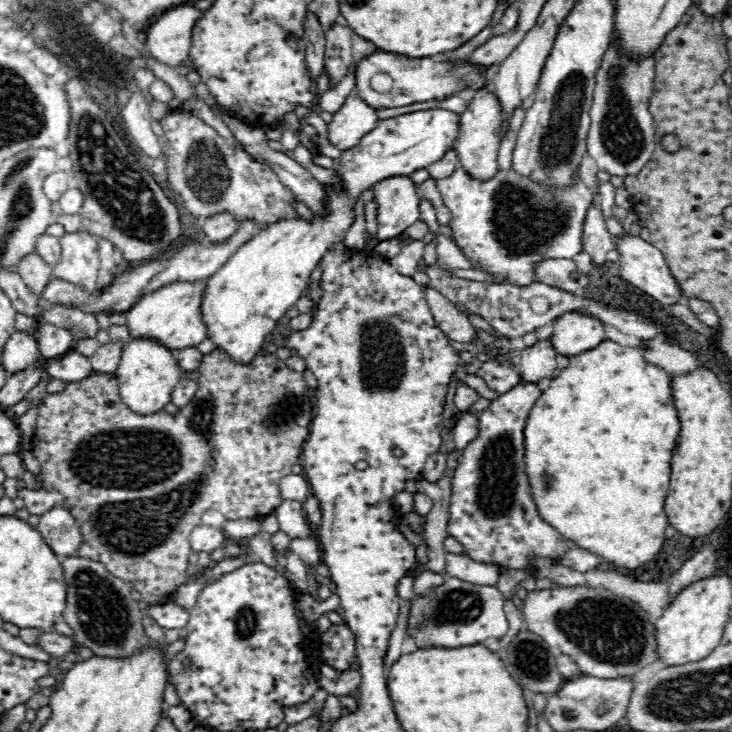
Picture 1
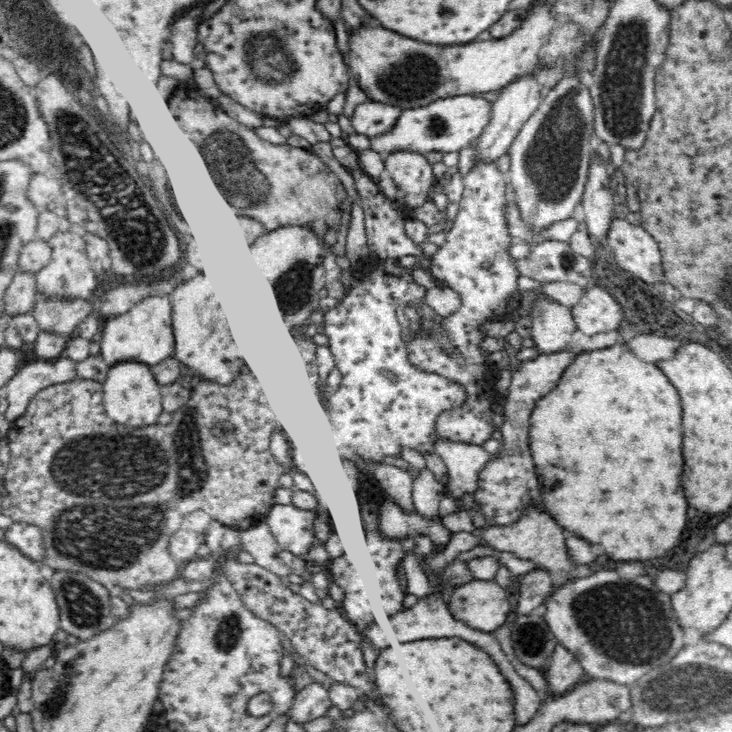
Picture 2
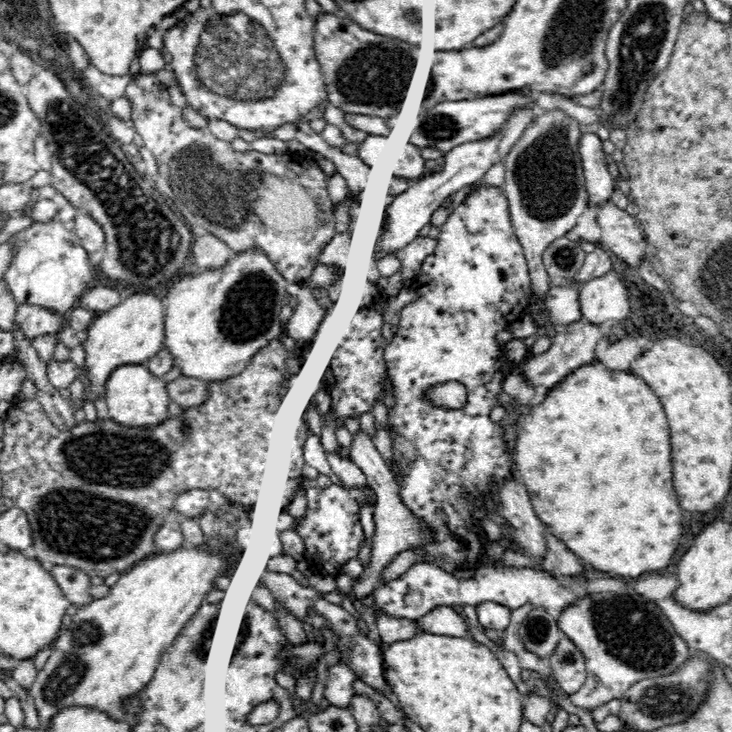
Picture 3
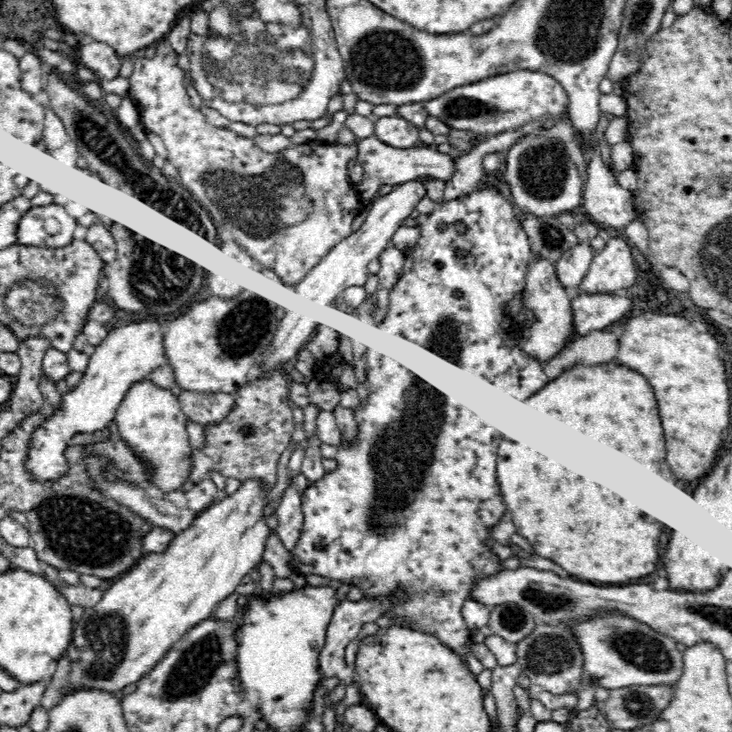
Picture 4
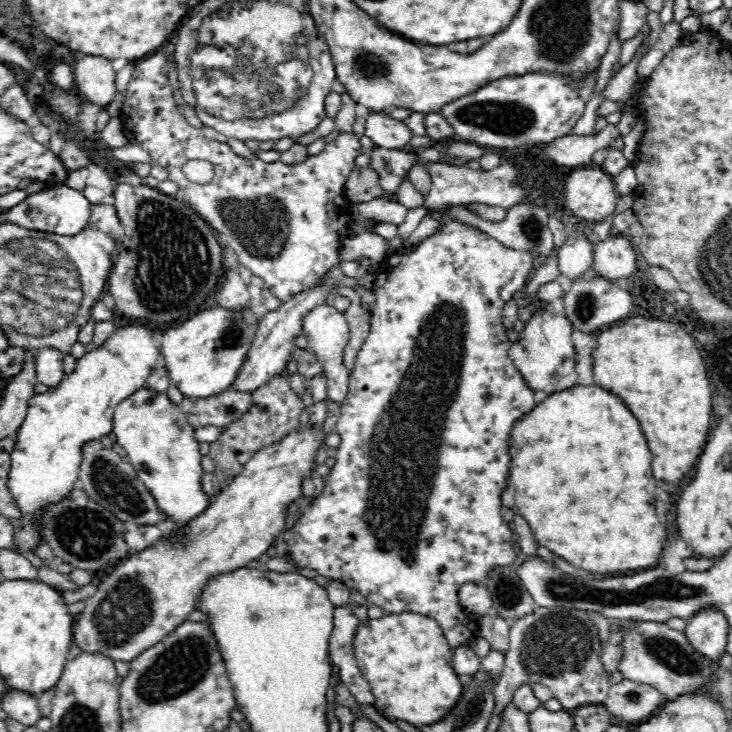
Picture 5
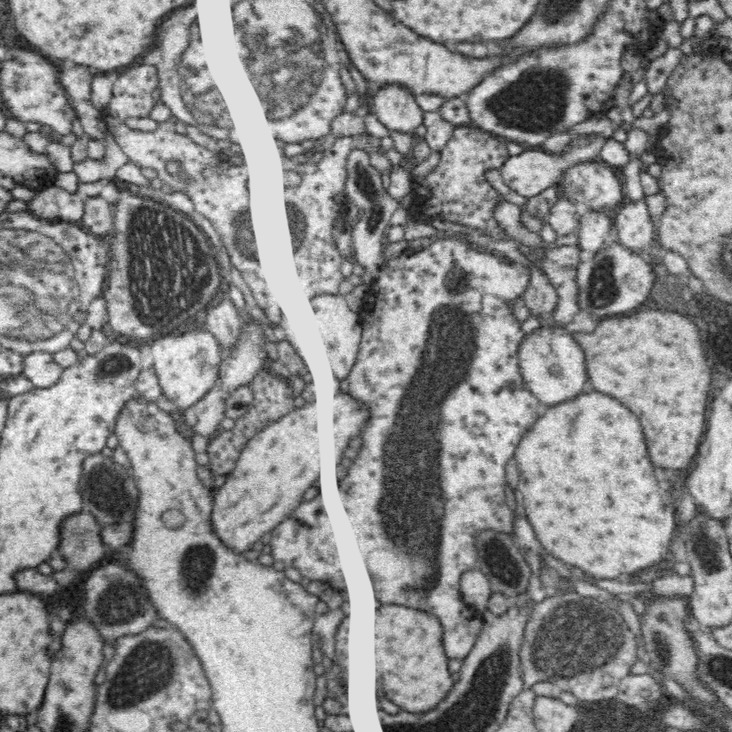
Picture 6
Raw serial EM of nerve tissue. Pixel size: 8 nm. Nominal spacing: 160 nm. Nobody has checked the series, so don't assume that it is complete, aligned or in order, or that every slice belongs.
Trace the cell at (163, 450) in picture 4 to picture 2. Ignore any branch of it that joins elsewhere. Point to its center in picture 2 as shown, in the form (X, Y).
(132, 395)

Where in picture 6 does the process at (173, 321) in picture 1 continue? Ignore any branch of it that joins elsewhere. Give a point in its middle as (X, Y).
(35, 485)

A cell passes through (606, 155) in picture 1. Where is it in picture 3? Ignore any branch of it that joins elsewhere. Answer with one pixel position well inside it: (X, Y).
(641, 42)

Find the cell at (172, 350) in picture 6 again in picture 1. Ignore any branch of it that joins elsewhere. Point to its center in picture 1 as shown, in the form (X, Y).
(247, 299)

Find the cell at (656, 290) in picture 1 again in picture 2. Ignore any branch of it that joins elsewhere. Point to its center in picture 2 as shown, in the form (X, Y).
(636, 252)

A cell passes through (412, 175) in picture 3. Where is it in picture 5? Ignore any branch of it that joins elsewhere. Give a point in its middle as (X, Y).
(383, 132)

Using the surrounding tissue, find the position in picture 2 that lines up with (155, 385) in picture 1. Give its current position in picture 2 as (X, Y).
(141, 392)

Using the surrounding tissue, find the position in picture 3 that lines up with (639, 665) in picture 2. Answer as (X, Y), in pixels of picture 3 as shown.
(637, 674)

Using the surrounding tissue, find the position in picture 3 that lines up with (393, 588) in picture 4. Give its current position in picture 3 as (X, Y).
(410, 585)

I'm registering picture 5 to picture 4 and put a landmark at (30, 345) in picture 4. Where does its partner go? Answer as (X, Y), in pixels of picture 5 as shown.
(34, 339)

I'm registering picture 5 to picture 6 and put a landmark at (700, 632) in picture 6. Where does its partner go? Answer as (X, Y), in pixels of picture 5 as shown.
(688, 635)

